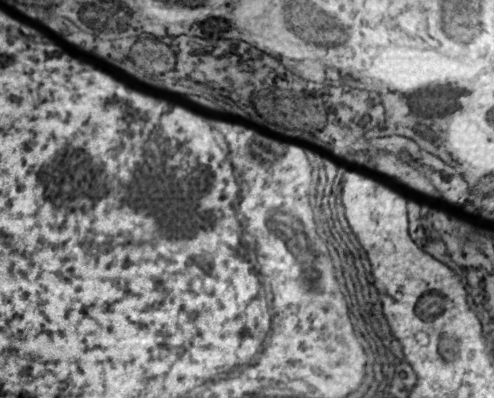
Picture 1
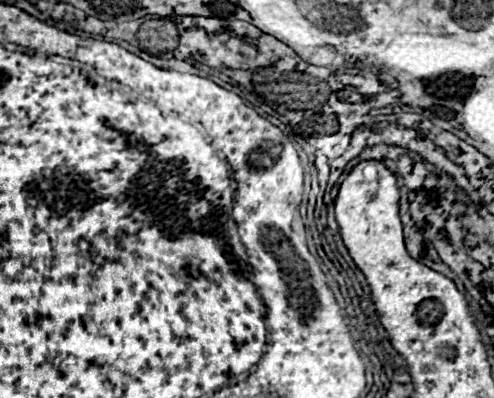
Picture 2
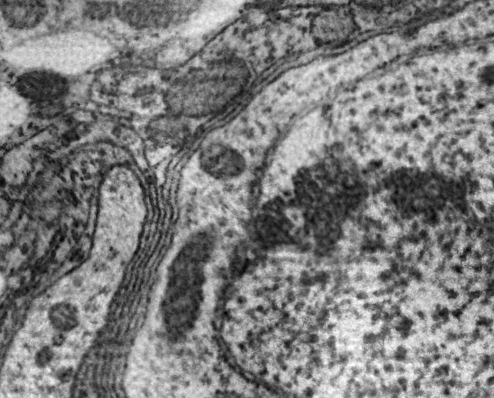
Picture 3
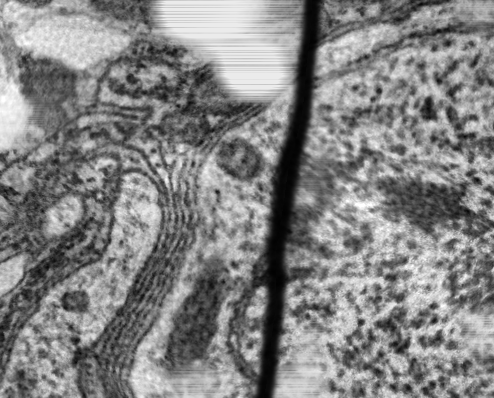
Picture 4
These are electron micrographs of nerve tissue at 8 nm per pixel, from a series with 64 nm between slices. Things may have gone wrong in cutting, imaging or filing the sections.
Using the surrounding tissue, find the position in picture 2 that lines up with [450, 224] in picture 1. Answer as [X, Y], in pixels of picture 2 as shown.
[448, 239]

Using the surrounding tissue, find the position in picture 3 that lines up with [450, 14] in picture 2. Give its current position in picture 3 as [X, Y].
[45, 15]

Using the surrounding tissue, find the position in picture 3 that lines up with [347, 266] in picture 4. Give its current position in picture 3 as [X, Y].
[363, 270]

